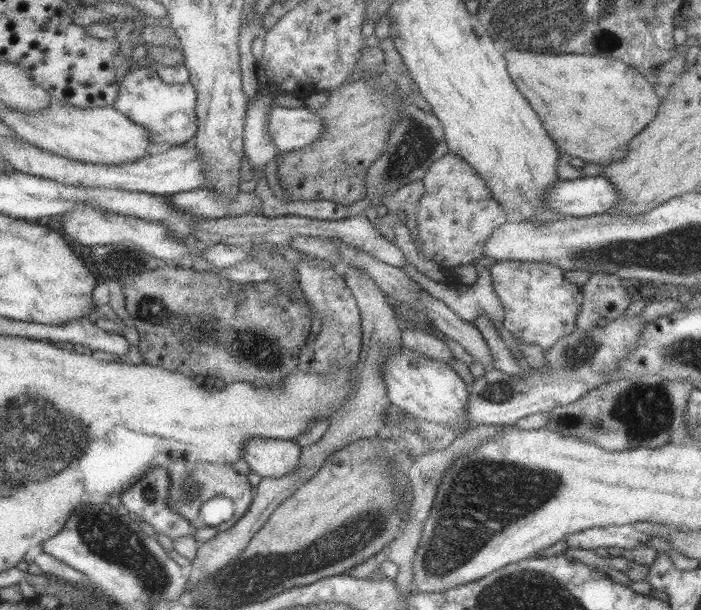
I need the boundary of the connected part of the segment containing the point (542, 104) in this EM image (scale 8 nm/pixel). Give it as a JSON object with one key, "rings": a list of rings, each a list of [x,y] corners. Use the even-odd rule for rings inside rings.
{"rings":[[[500,43],[506,69],[513,84],[533,109],[559,154],[580,158],[585,163],[609,164],[623,158],[626,144],[656,116],[659,90],[637,69],[603,55],[540,54],[514,50]]]}

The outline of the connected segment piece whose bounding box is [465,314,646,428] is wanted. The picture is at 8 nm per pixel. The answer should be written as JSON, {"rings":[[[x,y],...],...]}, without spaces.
{"rings":[[[619,315],[615,320],[603,325],[603,327],[593,327],[587,331],[573,329],[571,333],[559,337],[549,349],[543,351],[545,365],[541,369],[531,369],[527,375],[507,375],[499,370],[491,368],[485,370],[479,378],[474,378],[469,392],[467,392],[467,428],[473,425],[513,425],[516,420],[529,414],[538,412],[548,412],[557,405],[564,407],[566,404],[579,400],[597,385],[601,385],[611,372],[613,366],[617,366],[617,360],[623,360],[627,352],[633,348],[633,344],[639,340],[643,329],[641,317],[638,315],[625,317]]]}

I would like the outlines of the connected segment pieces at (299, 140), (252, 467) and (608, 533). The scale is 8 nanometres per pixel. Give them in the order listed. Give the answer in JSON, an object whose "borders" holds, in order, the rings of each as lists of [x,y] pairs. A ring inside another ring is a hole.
{"borders":[[[[271,106],[268,110],[268,133],[278,152],[289,152],[309,146],[324,134],[319,116],[305,107]]],[[[247,438],[239,452],[249,471],[260,478],[292,474],[298,468],[299,454],[301,447],[296,442],[273,438]]],[[[632,524],[620,526],[609,525],[605,527],[593,527],[569,534],[562,539],[567,549],[583,548],[583,550],[595,548],[617,547],[631,549],[641,547],[641,544],[649,542],[650,537],[634,530]]]]}

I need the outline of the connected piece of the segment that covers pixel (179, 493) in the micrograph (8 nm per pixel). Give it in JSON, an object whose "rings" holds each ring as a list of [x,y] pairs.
{"rings":[[[174,461],[165,467],[169,476],[168,498],[166,504],[170,510],[175,510],[181,517],[185,518],[194,528],[204,529],[205,524],[200,518],[200,507],[203,502],[211,498],[229,498],[234,505],[234,512],[229,523],[223,527],[235,524],[239,517],[247,511],[253,499],[252,487],[248,478],[243,474],[238,474],[225,465],[219,463],[199,463]]]}

